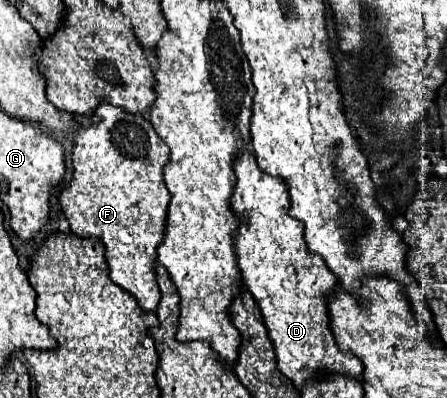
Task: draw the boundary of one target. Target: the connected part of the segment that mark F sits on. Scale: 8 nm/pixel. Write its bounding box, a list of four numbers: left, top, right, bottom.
[60,102,170,312]

